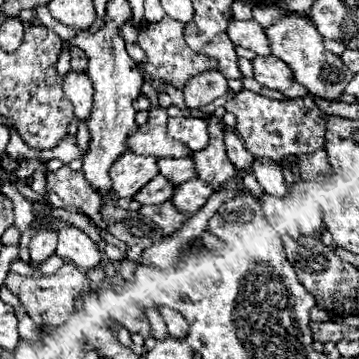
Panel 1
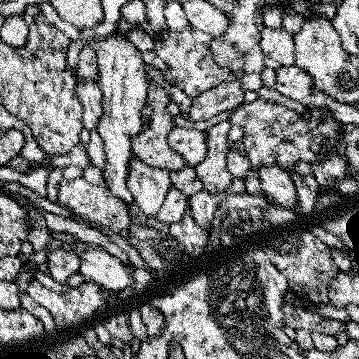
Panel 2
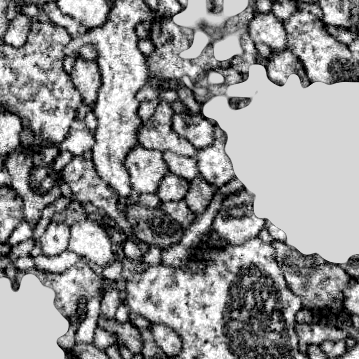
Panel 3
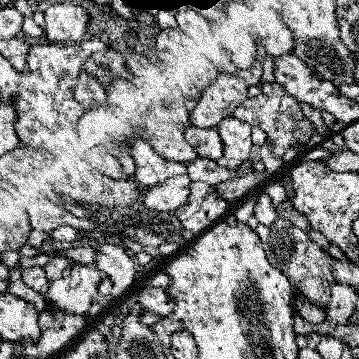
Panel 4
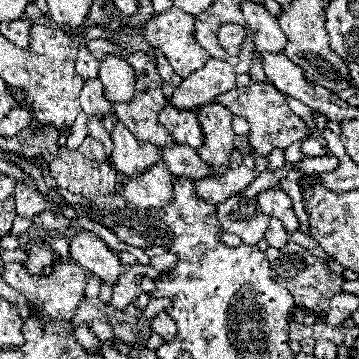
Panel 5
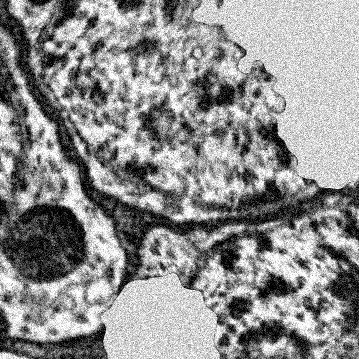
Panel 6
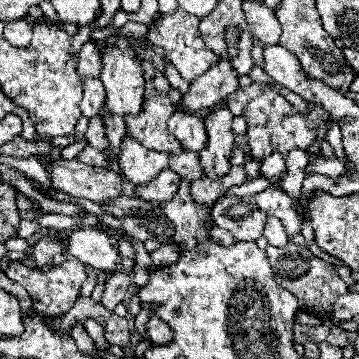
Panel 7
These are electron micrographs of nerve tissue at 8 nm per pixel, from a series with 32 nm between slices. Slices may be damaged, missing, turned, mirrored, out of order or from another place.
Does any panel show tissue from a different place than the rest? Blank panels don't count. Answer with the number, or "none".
6

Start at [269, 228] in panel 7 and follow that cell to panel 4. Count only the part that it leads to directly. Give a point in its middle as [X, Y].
[264, 210]

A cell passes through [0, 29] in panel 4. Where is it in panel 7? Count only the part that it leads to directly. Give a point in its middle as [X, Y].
[16, 5]

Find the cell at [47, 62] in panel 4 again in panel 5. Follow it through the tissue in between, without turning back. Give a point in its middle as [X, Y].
[48, 77]

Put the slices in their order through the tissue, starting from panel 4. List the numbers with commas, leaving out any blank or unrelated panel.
4, 5, 7, 2, 1, 3

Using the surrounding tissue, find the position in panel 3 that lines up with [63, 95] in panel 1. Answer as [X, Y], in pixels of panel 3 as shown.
[72, 86]

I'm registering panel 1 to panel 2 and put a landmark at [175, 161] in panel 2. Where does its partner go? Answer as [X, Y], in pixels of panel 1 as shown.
[171, 150]

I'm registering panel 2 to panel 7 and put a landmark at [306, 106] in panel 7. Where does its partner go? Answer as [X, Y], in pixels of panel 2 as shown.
[311, 116]

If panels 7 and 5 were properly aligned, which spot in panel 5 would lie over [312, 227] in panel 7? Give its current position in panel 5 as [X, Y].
[311, 226]

